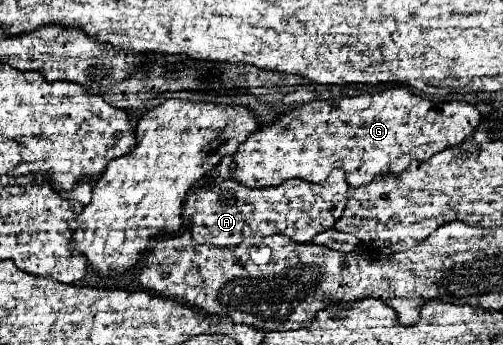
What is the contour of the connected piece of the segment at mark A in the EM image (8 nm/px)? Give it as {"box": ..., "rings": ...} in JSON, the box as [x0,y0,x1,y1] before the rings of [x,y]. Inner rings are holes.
{"box":[182,168,348,246],"rings":[[[336,168],[328,176],[324,184],[312,184],[306,180],[288,180],[280,186],[270,188],[248,188],[234,178],[224,178],[222,182],[214,182],[208,186],[194,188],[188,194],[188,228],[182,228],[192,234],[192,240],[198,244],[216,244],[216,246],[236,246],[244,238],[264,238],[270,234],[284,234],[294,242],[310,242],[318,232],[328,230],[340,218],[346,204],[348,182],[344,178],[344,170]]]}

